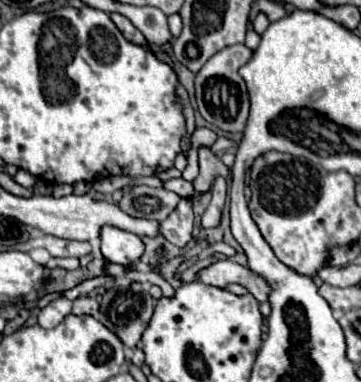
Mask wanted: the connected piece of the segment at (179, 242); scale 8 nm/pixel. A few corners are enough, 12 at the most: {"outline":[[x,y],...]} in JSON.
{"outline":[[192,201],[160,223],[160,235],[184,247],[192,239]]}

